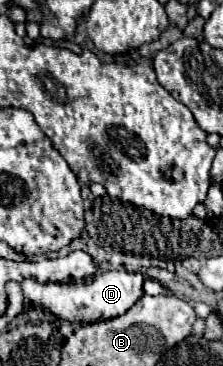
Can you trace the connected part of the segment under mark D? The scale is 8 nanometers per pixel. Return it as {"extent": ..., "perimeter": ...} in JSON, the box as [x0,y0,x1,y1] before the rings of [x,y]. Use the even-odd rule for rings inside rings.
{"extent":[21,271,143,323],"perimeter":[[[105,271],[105,273],[97,275],[95,281],[85,283],[85,285],[57,285],[57,283],[39,285],[33,279],[25,279],[21,283],[21,289],[25,295],[25,305],[29,305],[29,303],[41,305],[59,319],[81,319],[85,323],[123,315],[143,295],[141,287],[143,287],[143,275],[127,273],[127,271]]]}

